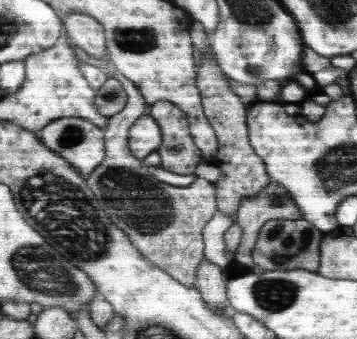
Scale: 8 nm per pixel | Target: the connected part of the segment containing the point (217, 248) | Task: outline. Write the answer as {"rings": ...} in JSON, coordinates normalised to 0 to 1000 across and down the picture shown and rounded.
{"rings":[[[608,614],[566,676],[574,758],[625,796],[633,796],[633,785],[653,770],[630,729],[627,693],[655,655],[655,643],[622,622],[611,622]]]}

